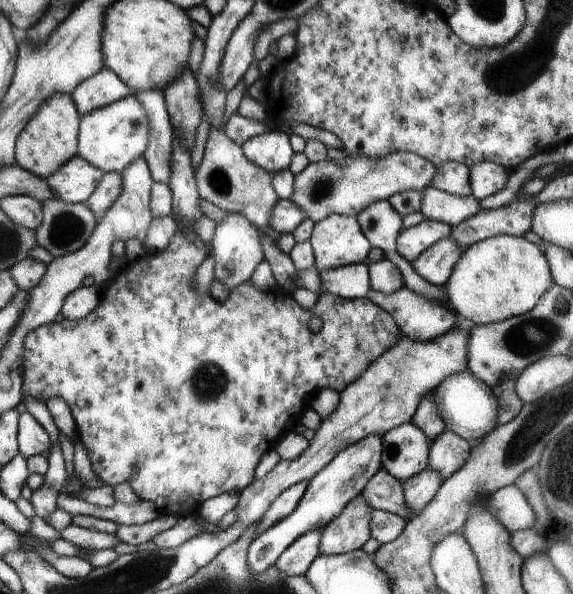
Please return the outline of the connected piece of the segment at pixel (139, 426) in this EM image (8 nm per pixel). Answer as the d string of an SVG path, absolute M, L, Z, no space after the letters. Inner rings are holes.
M178 230L164 249L146 253L119 269L114 281L105 287L98 307L84 319L78 321L63 319L60 323L50 322L41 325L26 335L24 345L23 397L36 397L44 403L51 397L62 397L68 403L75 419L78 439L88 451L97 482L113 488L119 483L130 483L130 487L140 500L151 501L160 513L175 515L176 518L190 516L198 519L206 499L222 493L240 494L255 480L254 469L262 455L275 449L280 440L301 423L301 414L310 407L310 401L320 389L334 389L339 394L342 393L386 349L390 349L400 335L398 324L393 317L383 307L378 307L365 297L342 299L324 291L317 294L317 301L312 309L304 309L302 305L298 305L291 293L280 287L260 291L245 285L232 289L226 301L218 301L211 295L200 295L194 287L194 273L207 254L206 245L197 235L186 235ZM313 317L318 317L323 323L318 333L314 333L309 327Z

